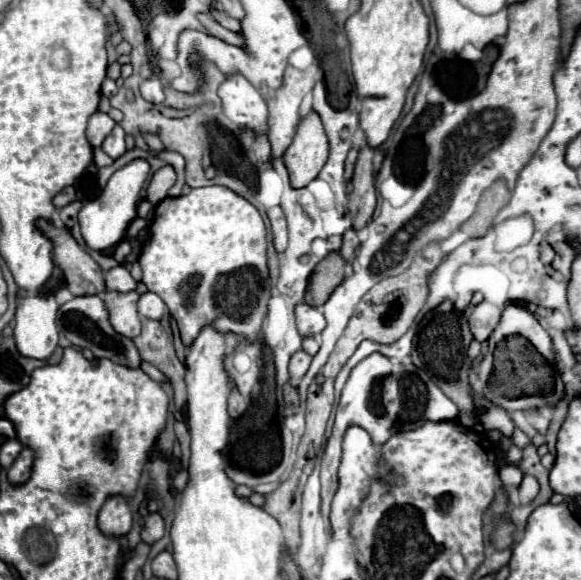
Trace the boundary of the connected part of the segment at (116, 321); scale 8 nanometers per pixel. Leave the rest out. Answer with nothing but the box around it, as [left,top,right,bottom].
[104,291,140,339]

